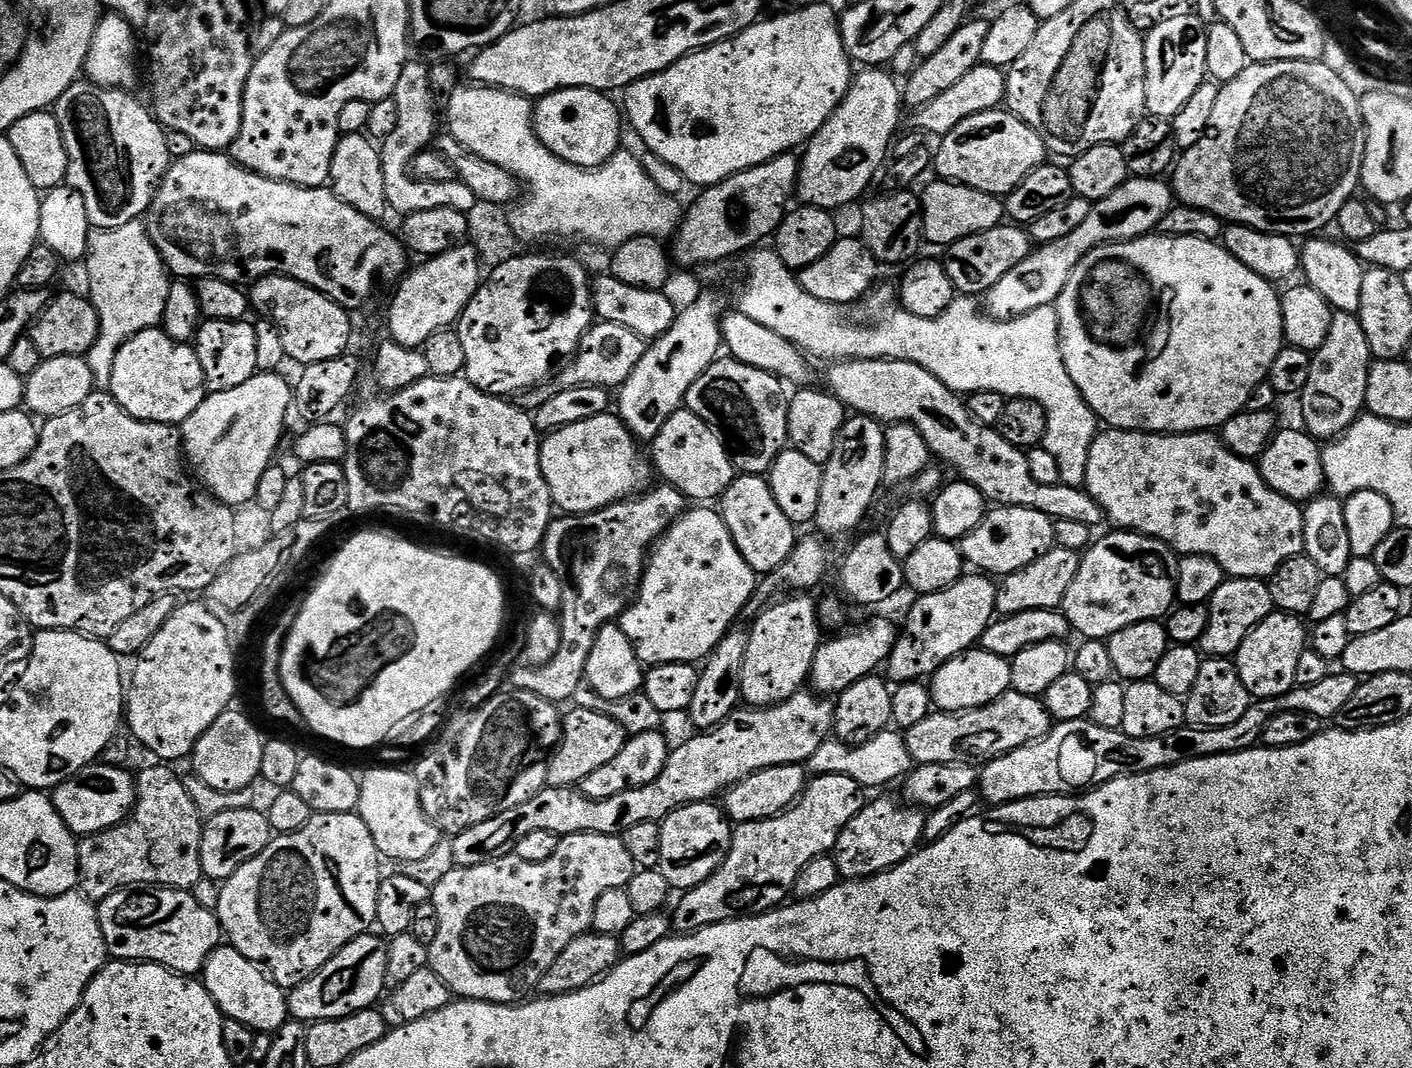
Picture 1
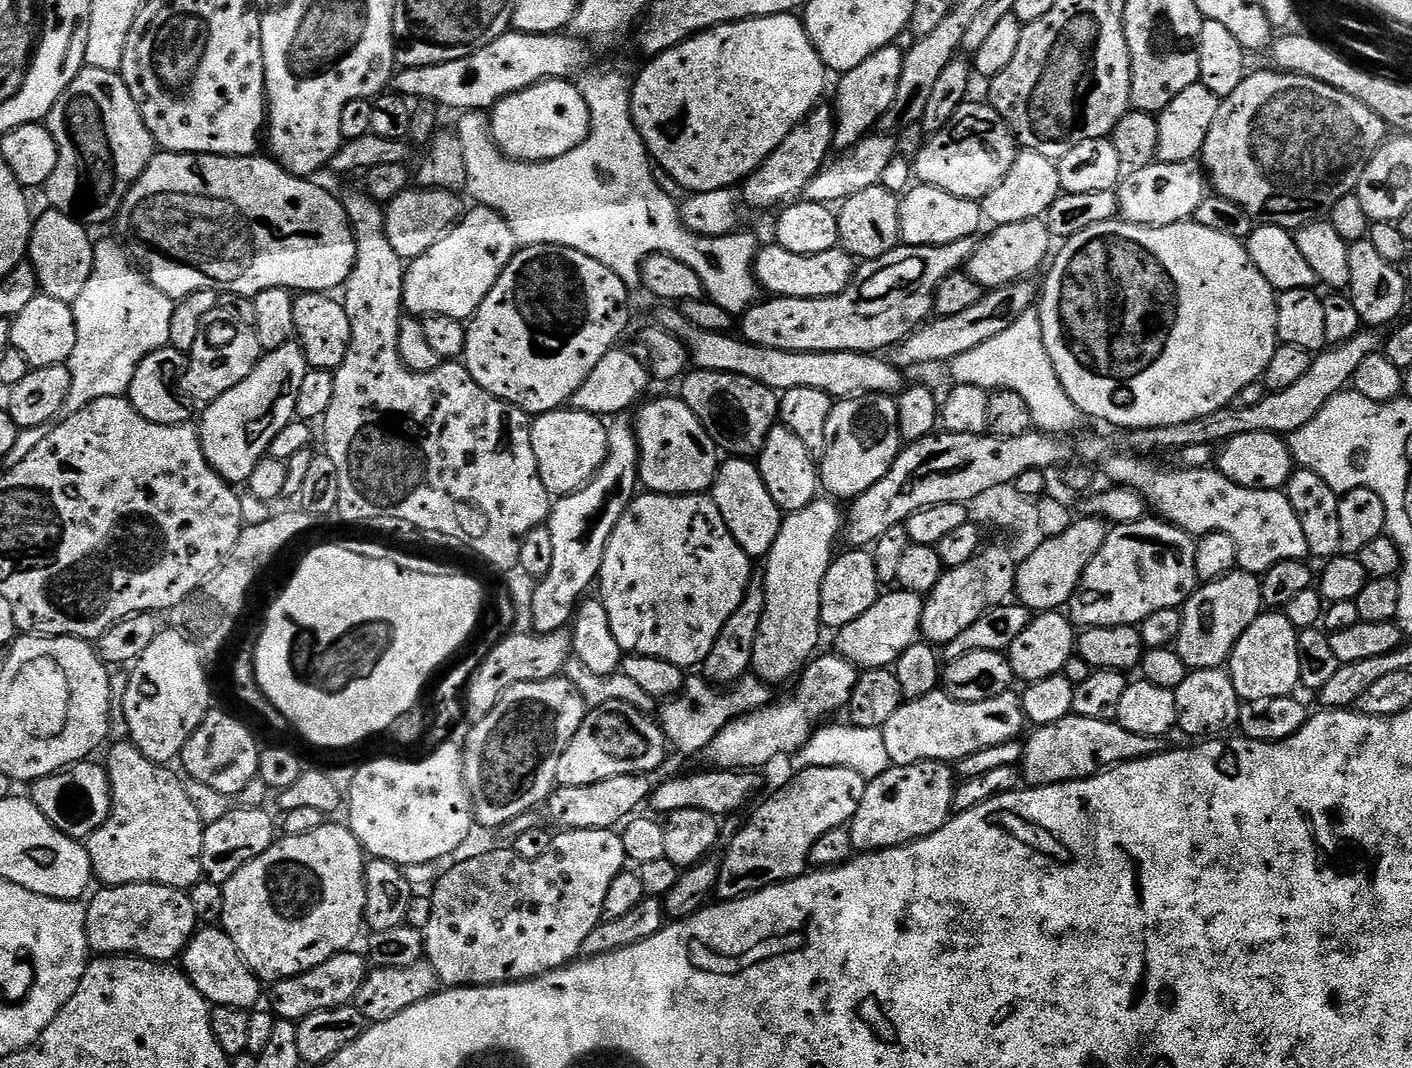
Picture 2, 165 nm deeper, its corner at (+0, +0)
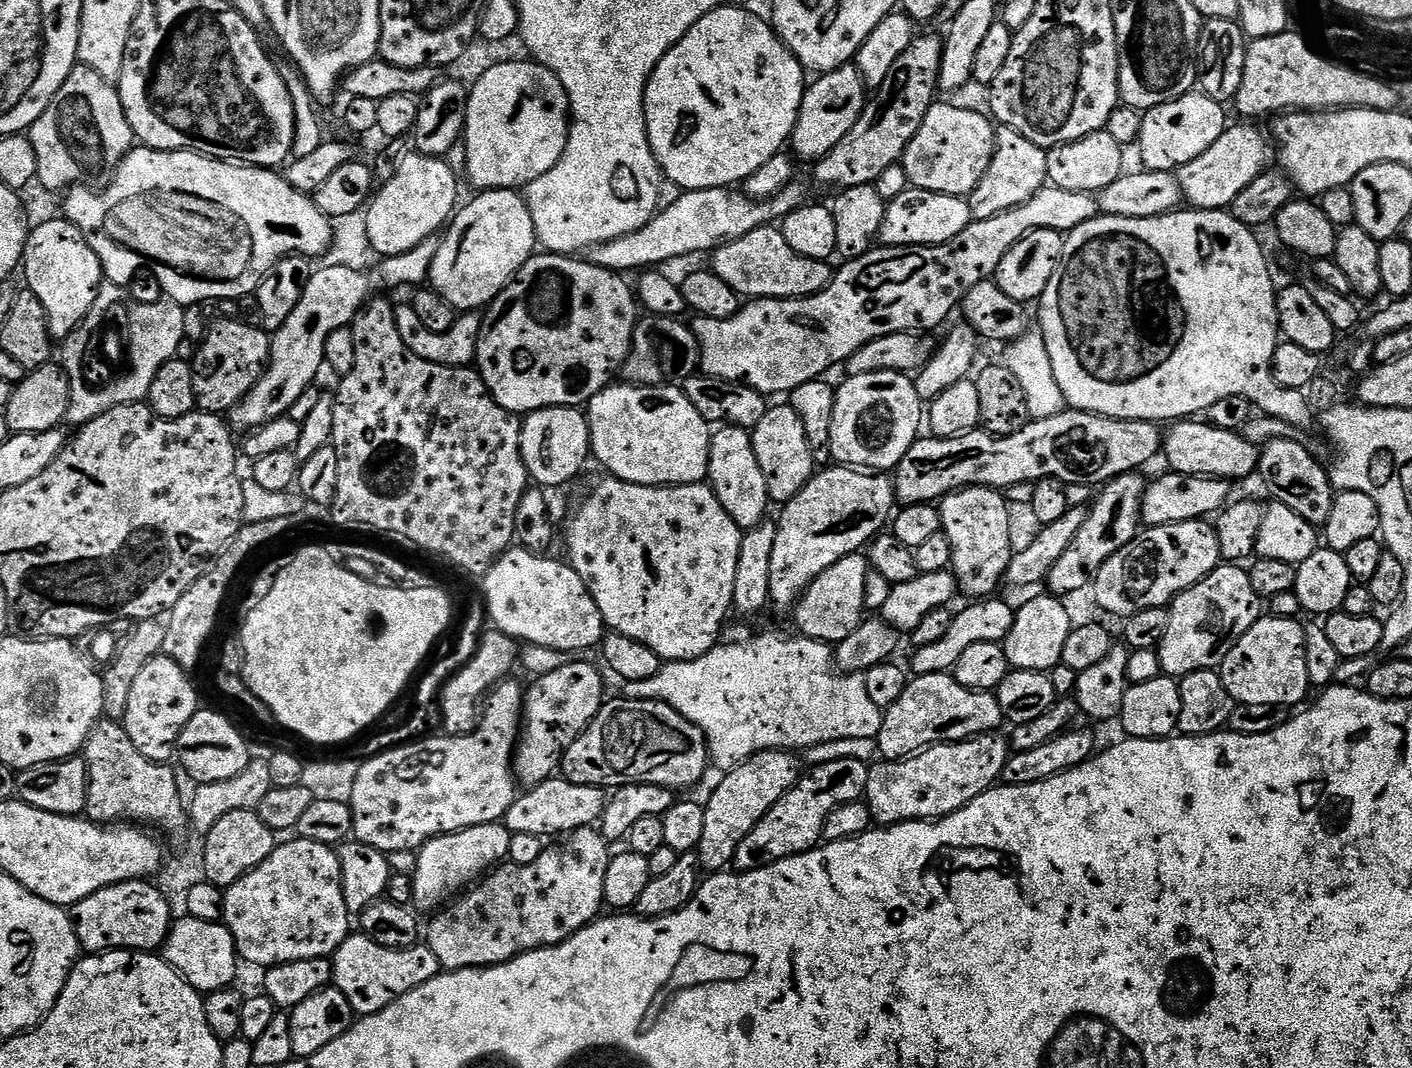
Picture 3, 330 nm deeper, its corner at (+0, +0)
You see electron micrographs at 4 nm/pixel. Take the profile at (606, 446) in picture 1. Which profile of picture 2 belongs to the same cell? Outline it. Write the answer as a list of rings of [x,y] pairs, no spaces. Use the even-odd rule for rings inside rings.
[[[571,406],[554,412],[539,413],[532,421],[532,441],[534,442],[534,458],[538,458],[538,474],[546,490],[556,498],[577,492],[579,488],[592,481],[592,475],[602,466],[608,453],[608,429],[605,421],[599,416],[577,412]]]

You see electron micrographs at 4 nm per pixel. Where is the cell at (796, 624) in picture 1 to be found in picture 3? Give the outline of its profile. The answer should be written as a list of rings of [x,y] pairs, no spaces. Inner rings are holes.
[[[847,466],[817,471],[810,483],[779,509],[774,554],[770,554],[771,607],[791,613],[818,574],[834,566],[834,562],[859,553],[885,531],[894,512],[892,504],[896,503],[894,484],[887,475]]]

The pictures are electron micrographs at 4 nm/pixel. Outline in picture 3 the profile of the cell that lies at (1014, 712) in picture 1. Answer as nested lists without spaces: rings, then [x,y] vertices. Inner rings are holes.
[[[939,672],[909,679],[906,690],[902,690],[902,698],[898,698],[898,702],[894,702],[884,712],[882,730],[876,735],[875,742],[883,759],[903,760],[934,744],[953,744],[959,740],[969,740],[972,736],[995,733],[999,729],[996,727],[1004,723],[1004,715],[992,692],[975,692],[973,688],[962,686],[956,681],[955,675]]]

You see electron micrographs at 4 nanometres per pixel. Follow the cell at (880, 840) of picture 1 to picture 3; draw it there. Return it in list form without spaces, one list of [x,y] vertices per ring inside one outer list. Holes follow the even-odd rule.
[[[1000,734],[972,736],[969,740],[959,740],[953,744],[934,744],[917,752],[915,756],[903,760],[881,759],[880,764],[873,763],[868,769],[868,781],[863,799],[873,821],[877,825],[905,824],[908,820],[940,820],[969,804],[974,798],[987,792],[1000,780],[1000,774],[1010,755],[1010,744]]]

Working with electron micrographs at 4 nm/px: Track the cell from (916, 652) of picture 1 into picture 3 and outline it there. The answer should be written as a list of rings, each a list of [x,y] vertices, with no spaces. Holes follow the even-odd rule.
[[[971,486],[960,488],[957,492],[950,492],[939,501],[940,527],[944,537],[952,547],[952,563],[950,571],[956,578],[959,591],[965,592],[968,598],[988,598],[999,586],[1000,580],[1007,575],[1007,570],[1012,561],[1014,545],[1012,545],[1012,516],[1010,505],[1004,498],[1003,491],[994,488],[973,488]]]

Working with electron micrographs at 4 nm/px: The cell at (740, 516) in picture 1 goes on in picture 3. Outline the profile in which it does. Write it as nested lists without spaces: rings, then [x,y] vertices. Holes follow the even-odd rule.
[[[733,424],[717,427],[712,433],[710,458],[708,459],[707,483],[712,493],[722,502],[722,510],[741,530],[758,526],[765,521],[770,509],[766,478],[762,478],[762,466],[758,466],[758,454],[752,449],[752,434],[747,428]]]

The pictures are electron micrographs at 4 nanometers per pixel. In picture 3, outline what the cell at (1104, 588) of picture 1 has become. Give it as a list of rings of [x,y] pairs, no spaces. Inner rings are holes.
[[[1207,519],[1145,527],[1098,570],[1094,581],[1096,604],[1119,618],[1133,616],[1138,610],[1163,608],[1179,592],[1209,576],[1221,562],[1216,529]]]

